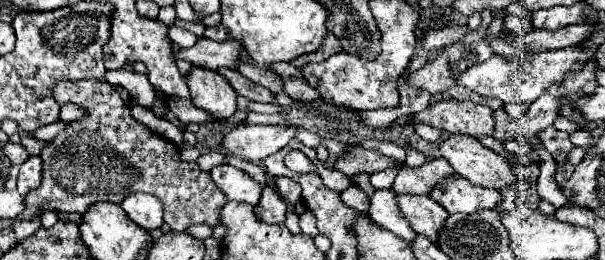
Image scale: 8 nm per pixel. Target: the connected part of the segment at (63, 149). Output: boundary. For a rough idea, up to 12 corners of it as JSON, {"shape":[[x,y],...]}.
{"shape":[[92,79],[52,87],[86,117],[40,153],[40,209],[84,215],[130,193],[182,233],[228,199],[196,161]]}

